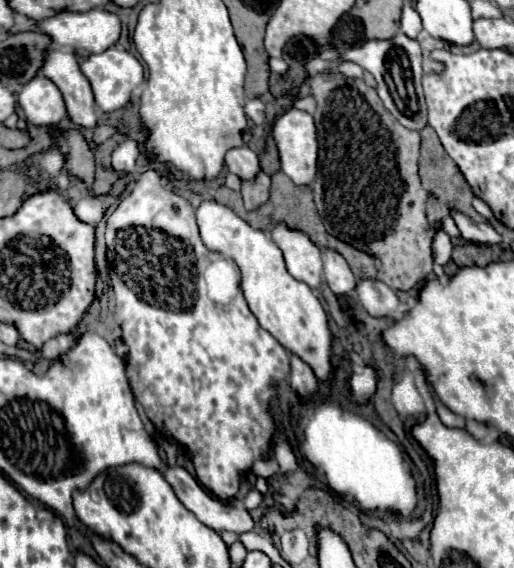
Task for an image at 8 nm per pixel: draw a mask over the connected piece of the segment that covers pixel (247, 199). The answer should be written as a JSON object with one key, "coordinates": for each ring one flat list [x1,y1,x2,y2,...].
{"coordinates":[[260,172,256,180,242,182,242,198,248,212,258,210,270,198,270,176]]}

